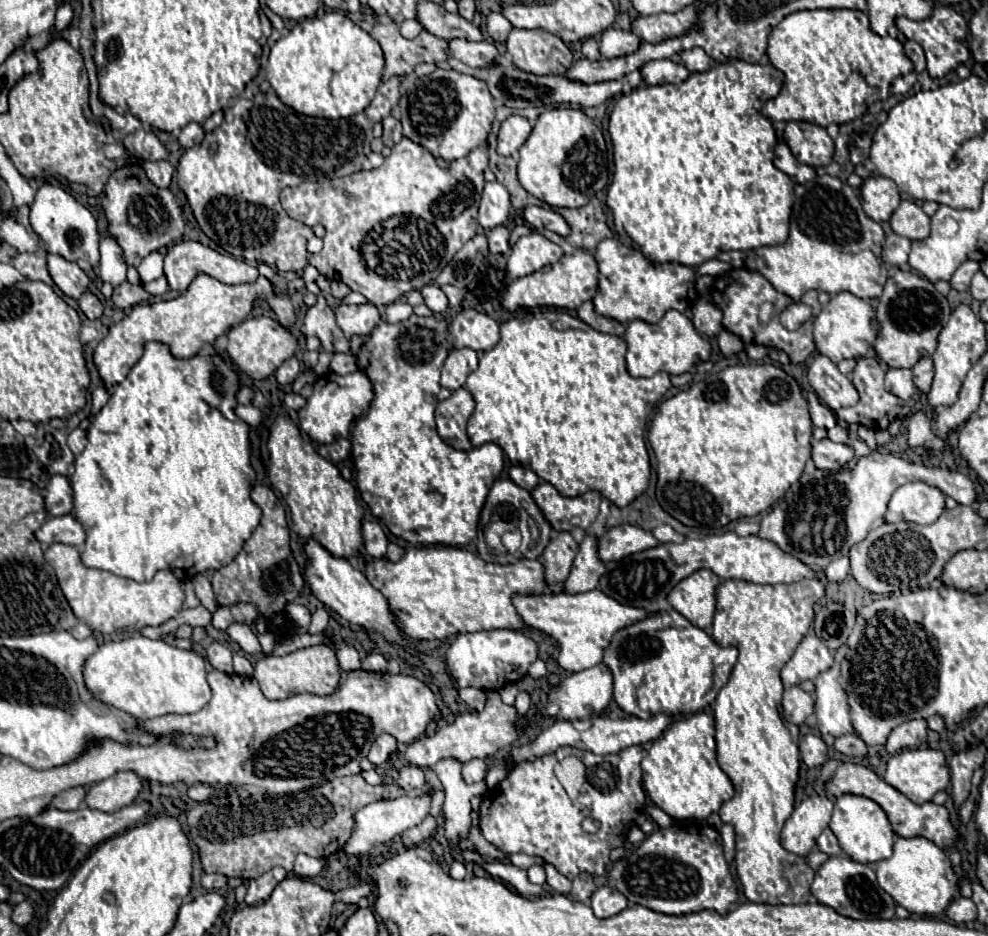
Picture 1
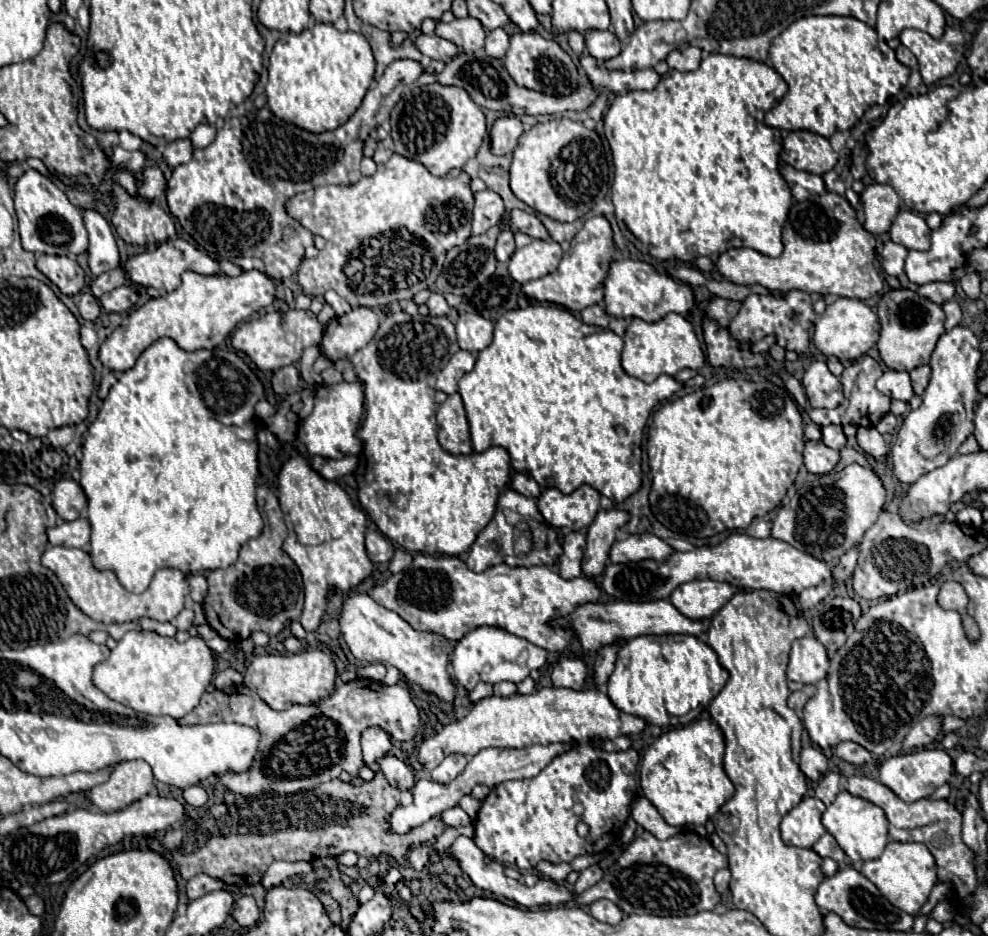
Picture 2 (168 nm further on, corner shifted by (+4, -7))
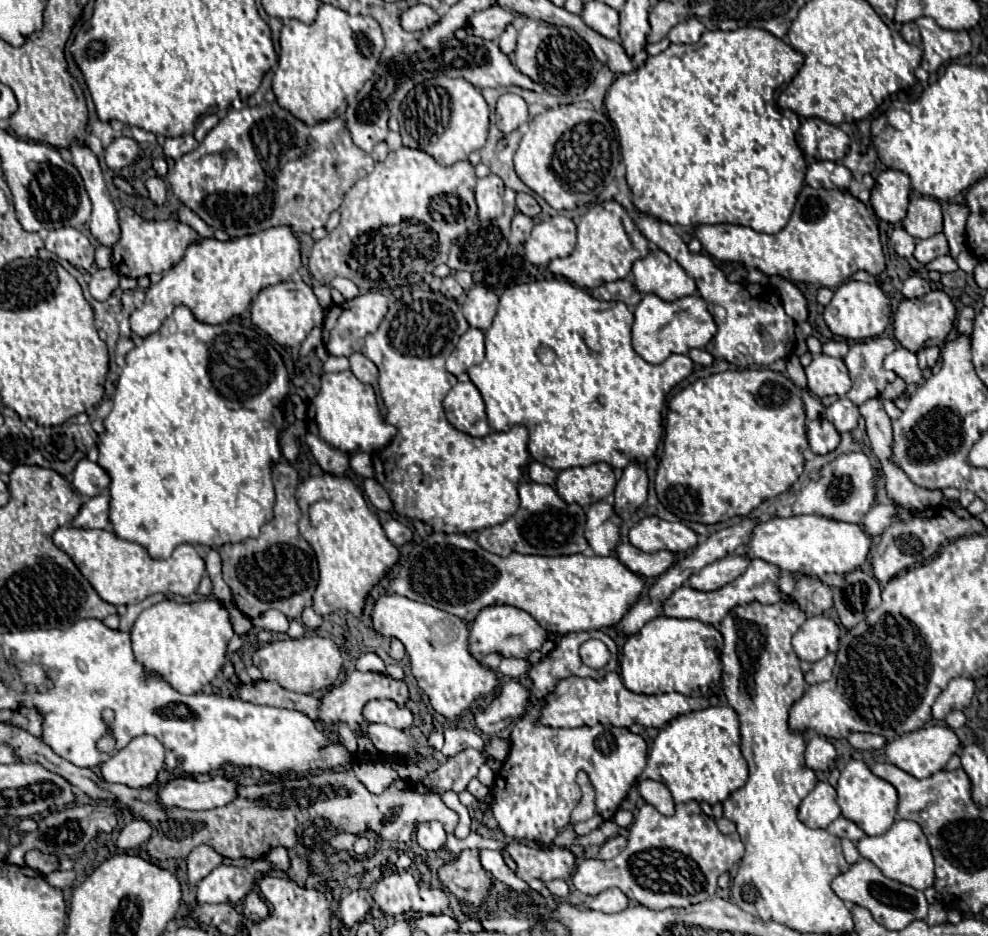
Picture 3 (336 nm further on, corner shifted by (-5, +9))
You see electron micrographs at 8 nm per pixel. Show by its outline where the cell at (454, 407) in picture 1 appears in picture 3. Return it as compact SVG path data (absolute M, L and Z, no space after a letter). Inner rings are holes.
M458 382L444 398L444 410L448 422L470 436L490 434L490 426L484 412L484 400L472 382Z

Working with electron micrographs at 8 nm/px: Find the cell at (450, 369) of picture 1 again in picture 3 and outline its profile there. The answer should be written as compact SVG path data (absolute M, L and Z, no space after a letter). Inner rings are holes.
M470 328L458 342L454 354L446 360L446 370L454 376L466 372L470 366L484 360L484 334L476 328Z

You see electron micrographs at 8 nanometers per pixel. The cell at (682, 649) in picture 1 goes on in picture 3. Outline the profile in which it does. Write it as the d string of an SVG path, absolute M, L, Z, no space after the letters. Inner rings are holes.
M658 616L630 636L620 656L620 676L628 690L638 694L678 692L684 696L708 696L722 678L722 634L700 620Z

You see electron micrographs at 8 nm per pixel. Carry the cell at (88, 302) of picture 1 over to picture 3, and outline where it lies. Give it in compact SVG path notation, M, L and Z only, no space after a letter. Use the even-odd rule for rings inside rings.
M108 268L108 270L96 270L92 274L90 284L88 284L92 298L96 298L100 302L106 300L118 288L118 278L120 278L118 272L114 272L112 268Z

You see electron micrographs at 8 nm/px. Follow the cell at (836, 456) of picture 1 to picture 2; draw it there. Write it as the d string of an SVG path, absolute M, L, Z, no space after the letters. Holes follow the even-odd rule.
M821 440L819 442L805 442L805 450L803 450L803 458L805 458L805 466L809 472L813 474L827 474L835 468L835 464L839 462L839 452L825 446Z

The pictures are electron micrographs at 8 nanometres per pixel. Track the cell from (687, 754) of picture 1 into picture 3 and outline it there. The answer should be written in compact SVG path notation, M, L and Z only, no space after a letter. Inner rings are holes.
M710 706L670 720L670 724L664 730L660 730L656 740L652 742L648 764L642 772L642 778L666 784L676 804L688 804L696 800L696 802L708 802L710 806L716 802L724 802L734 790L742 788L742 784L746 784L746 776L748 776L748 764L740 752L738 714L730 706Z

